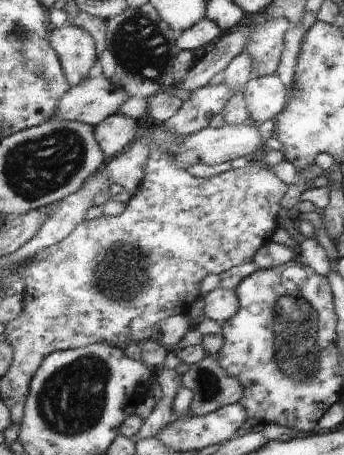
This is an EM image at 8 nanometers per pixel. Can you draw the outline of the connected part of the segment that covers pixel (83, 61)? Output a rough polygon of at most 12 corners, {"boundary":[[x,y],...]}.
{"boundary":[[54,28],[56,48],[72,86],[99,62],[90,31]]}

